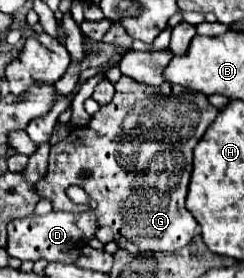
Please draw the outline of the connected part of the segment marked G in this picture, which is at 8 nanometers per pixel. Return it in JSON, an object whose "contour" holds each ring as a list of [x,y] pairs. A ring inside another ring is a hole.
{"contour":[[[122,75],[112,103],[100,107],[88,125],[74,127],[64,141],[50,147],[48,173],[34,185],[36,193],[48,199],[54,211],[92,211],[100,227],[110,227],[118,247],[130,255],[150,247],[152,251],[182,249],[192,241],[198,225],[184,207],[192,149],[216,113],[206,95],[170,83],[148,87]],[[128,115],[134,115],[134,125],[126,123]],[[70,185],[84,187],[92,203],[74,205],[66,195]]]}

